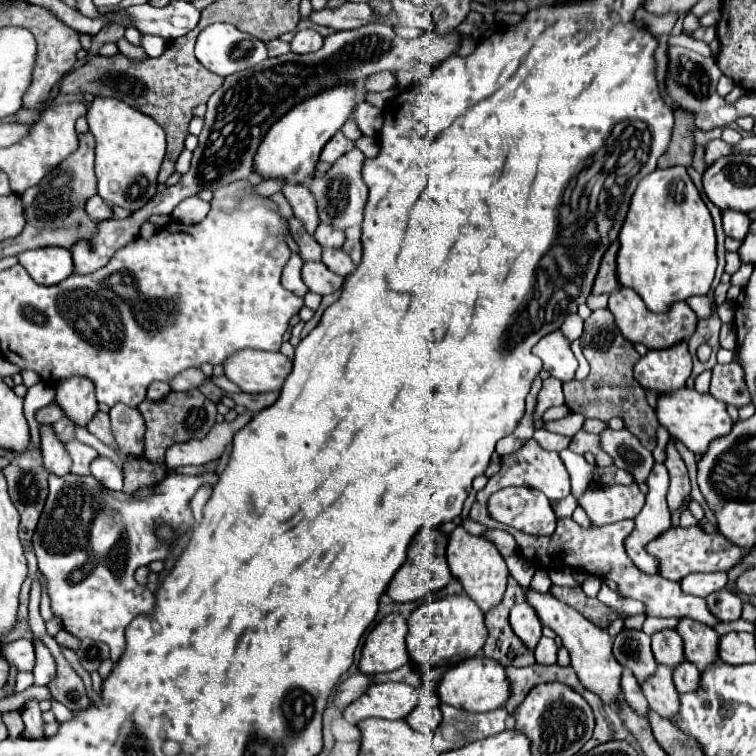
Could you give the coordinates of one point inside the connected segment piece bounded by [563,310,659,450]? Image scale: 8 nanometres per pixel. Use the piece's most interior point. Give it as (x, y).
(610, 391)

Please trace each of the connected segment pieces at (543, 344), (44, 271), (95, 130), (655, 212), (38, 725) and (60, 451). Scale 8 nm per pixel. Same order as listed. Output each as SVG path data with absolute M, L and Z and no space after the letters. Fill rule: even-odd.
M561 330L551 332L549 336L543 336L535 344L533 354L537 354L543 360L543 368L551 376L559 378L561 382L573 380L573 374L577 370L577 358L571 352L571 344L569 340L565 340Z
M49 246L49 248L25 250L17 258L19 258L19 264L29 272L29 276L37 284L53 286L73 274L71 252L65 248Z
M101 98L95 100L87 108L87 124L89 132L95 138L95 174L99 180L99 196L111 206L123 206L127 210L139 210L145 206L157 192L157 174L165 156L165 132L163 128L149 116L137 112L117 98Z
M683 166L655 170L637 184L637 190L631 196L625 224L619 232L619 244L617 282L623 288L635 290L651 312L667 312L675 302L687 300L691 296L707 296L711 290L717 270L713 220Z
M29 700L23 704L21 708L21 716L25 722L25 732L23 736L27 738L39 738L43 736L43 718L41 718L41 710L39 710L39 702L37 700Z
M41 426L39 430L41 430L41 454L45 470L55 476L65 476L71 468L71 460L63 448L63 442L57 440L51 426Z

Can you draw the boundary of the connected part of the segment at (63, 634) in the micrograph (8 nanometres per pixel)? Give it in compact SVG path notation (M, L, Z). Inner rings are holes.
M61 630L61 632L55 636L55 640L57 640L61 646L67 646L67 648L71 648L71 650L77 650L77 648L79 648L79 640L77 640L73 634L69 634L67 630Z

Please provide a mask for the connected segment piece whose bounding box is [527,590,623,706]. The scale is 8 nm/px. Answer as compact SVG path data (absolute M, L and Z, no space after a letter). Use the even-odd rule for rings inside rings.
M529 590L527 598L529 598L529 604L535 608L535 612L537 612L539 620L543 622L543 626L549 626L551 630L555 630L555 634L561 638L563 646L569 650L571 666L577 672L577 678L581 678L581 684L589 692L595 692L597 696L601 696L601 700L605 704L617 706L621 702L621 698L623 698L621 684L619 684L623 668L621 668L621 664L617 664L617 660L615 660L615 656L611 652L611 646L613 646L611 636L605 630L597 628L587 618L583 618L577 610L569 608L567 604L563 604L561 600L551 596L549 592L539 594L539 592Z

